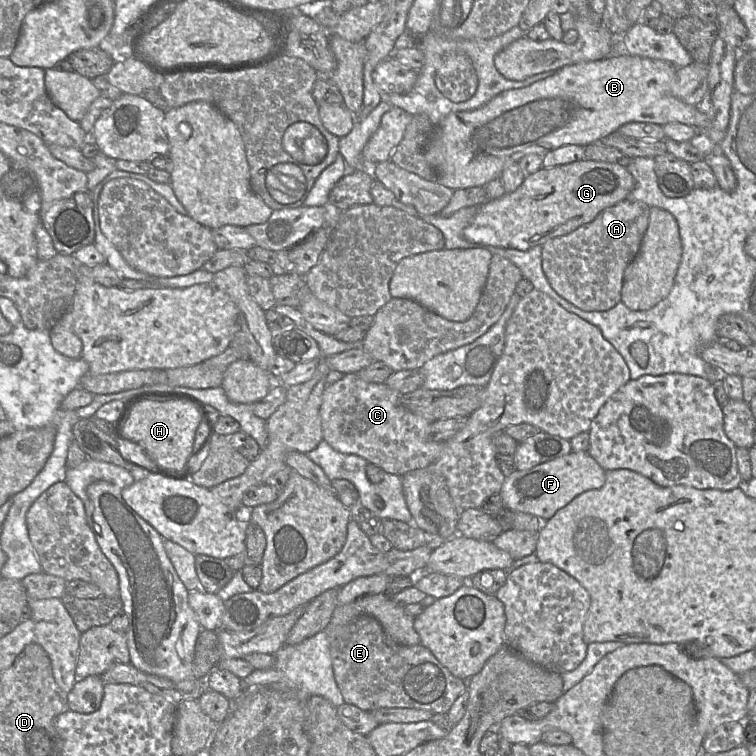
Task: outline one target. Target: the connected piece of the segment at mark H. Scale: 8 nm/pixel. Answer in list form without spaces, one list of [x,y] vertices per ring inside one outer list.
[[[144,400],[136,404],[120,433],[122,439],[139,444],[157,465],[156,468],[181,472],[192,452],[201,416],[195,405],[186,400]]]

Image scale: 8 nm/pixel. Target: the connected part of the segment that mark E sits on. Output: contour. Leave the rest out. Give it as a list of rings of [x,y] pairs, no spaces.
[[[361,615],[342,628],[329,632],[330,657],[334,678],[344,702],[364,711],[380,708],[414,708],[432,714],[447,713],[455,700],[467,689],[467,681],[454,676],[422,644],[404,646],[388,639],[381,624],[370,615]]]

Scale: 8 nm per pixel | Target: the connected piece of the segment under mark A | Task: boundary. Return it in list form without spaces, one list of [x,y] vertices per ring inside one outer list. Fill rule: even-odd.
[[[624,199],[591,222],[542,245],[542,269],[552,288],[584,311],[607,311],[621,302],[624,272],[638,254],[649,225],[650,207]]]

